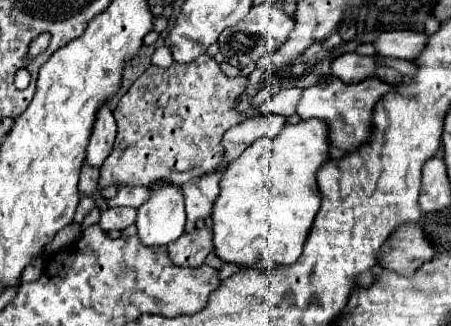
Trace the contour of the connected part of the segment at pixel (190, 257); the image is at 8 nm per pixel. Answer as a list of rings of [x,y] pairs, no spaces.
[[[195,229],[191,233],[183,233],[177,241],[167,245],[169,257],[175,265],[181,267],[199,267],[203,265],[205,257],[213,251],[211,229]]]

